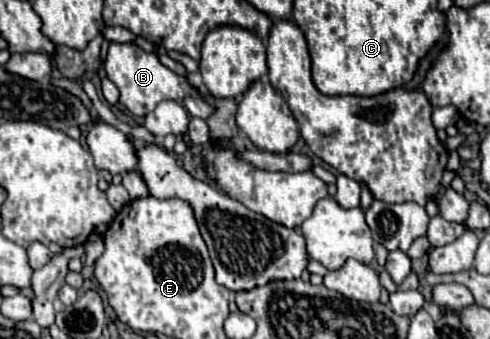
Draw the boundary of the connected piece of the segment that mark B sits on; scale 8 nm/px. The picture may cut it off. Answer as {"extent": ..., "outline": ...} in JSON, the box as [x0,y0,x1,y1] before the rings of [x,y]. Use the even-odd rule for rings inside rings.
{"extent":[103,43,197,117],"outline":[[[111,43],[103,67],[107,71],[107,77],[121,91],[121,97],[119,97],[121,105],[125,105],[125,109],[129,109],[133,115],[139,115],[139,117],[145,117],[147,113],[151,113],[165,99],[175,99],[181,103],[181,97],[187,97],[189,93],[197,93],[185,77],[173,73],[157,59],[155,53],[147,53],[135,43]]]}

